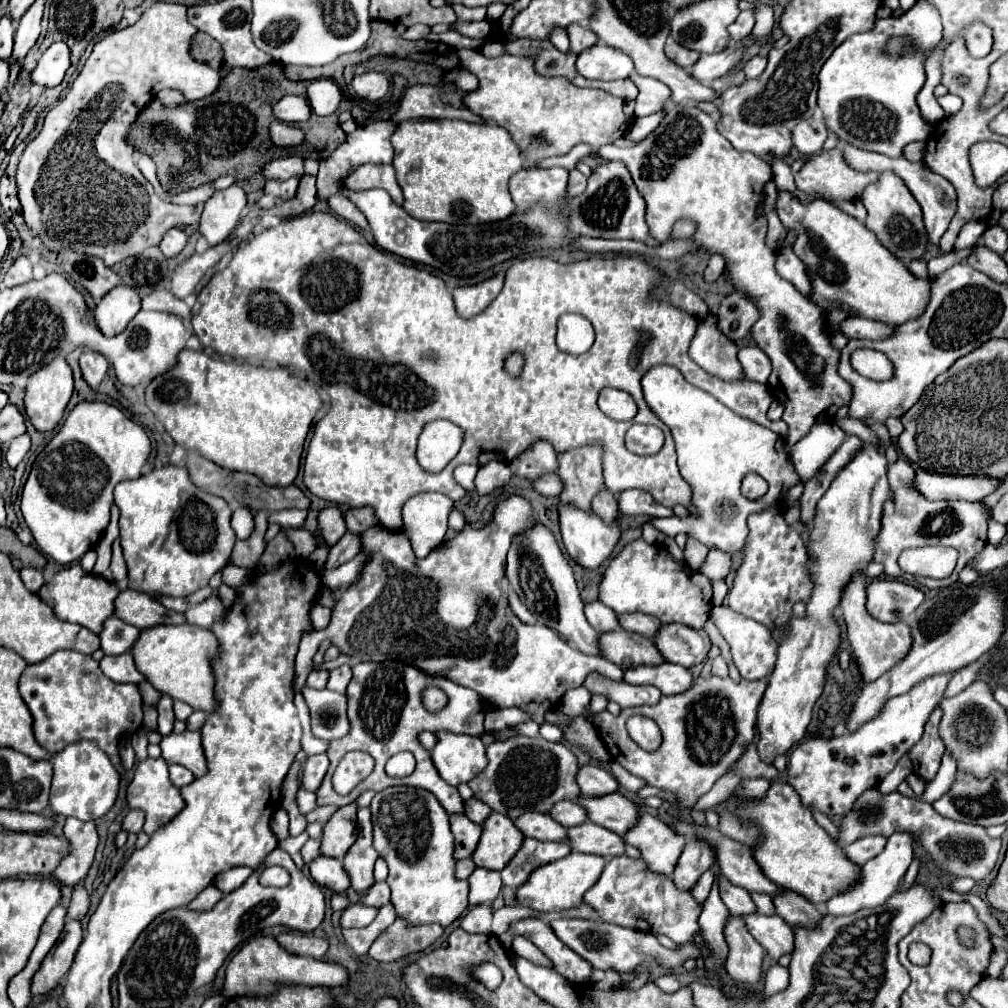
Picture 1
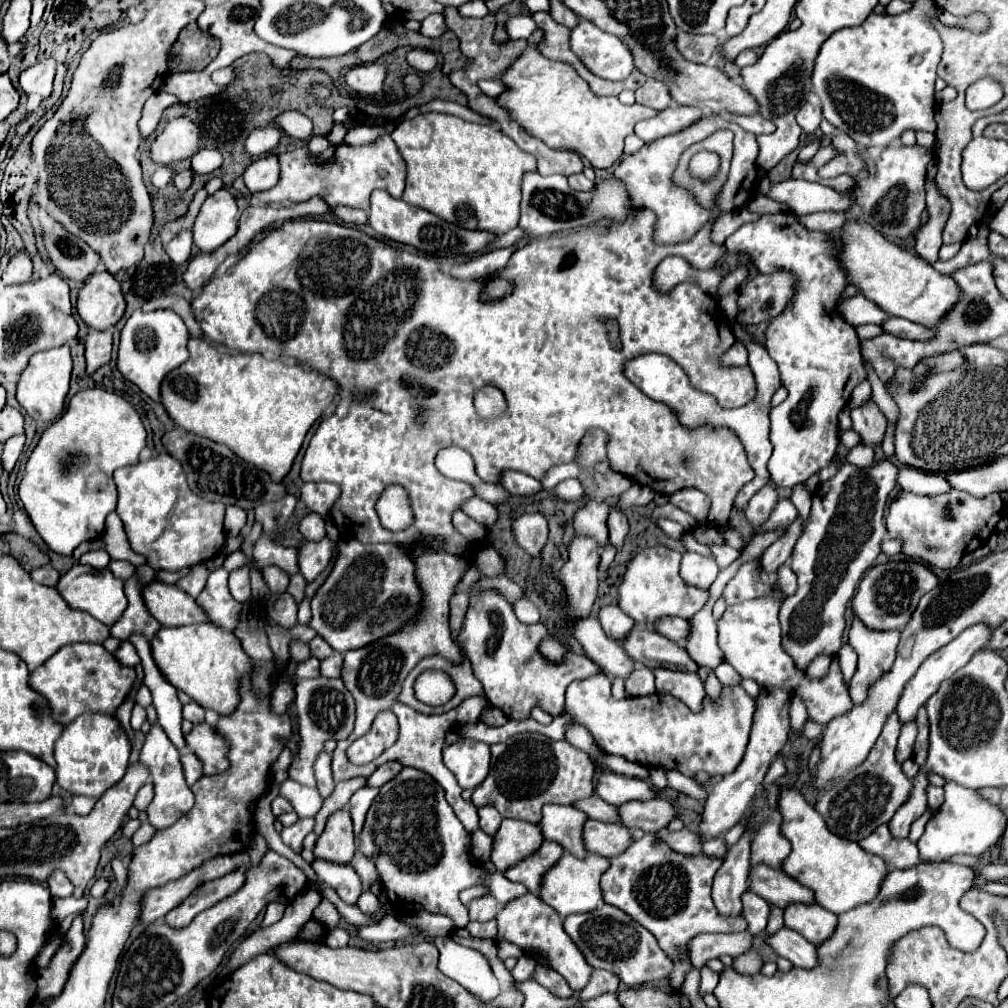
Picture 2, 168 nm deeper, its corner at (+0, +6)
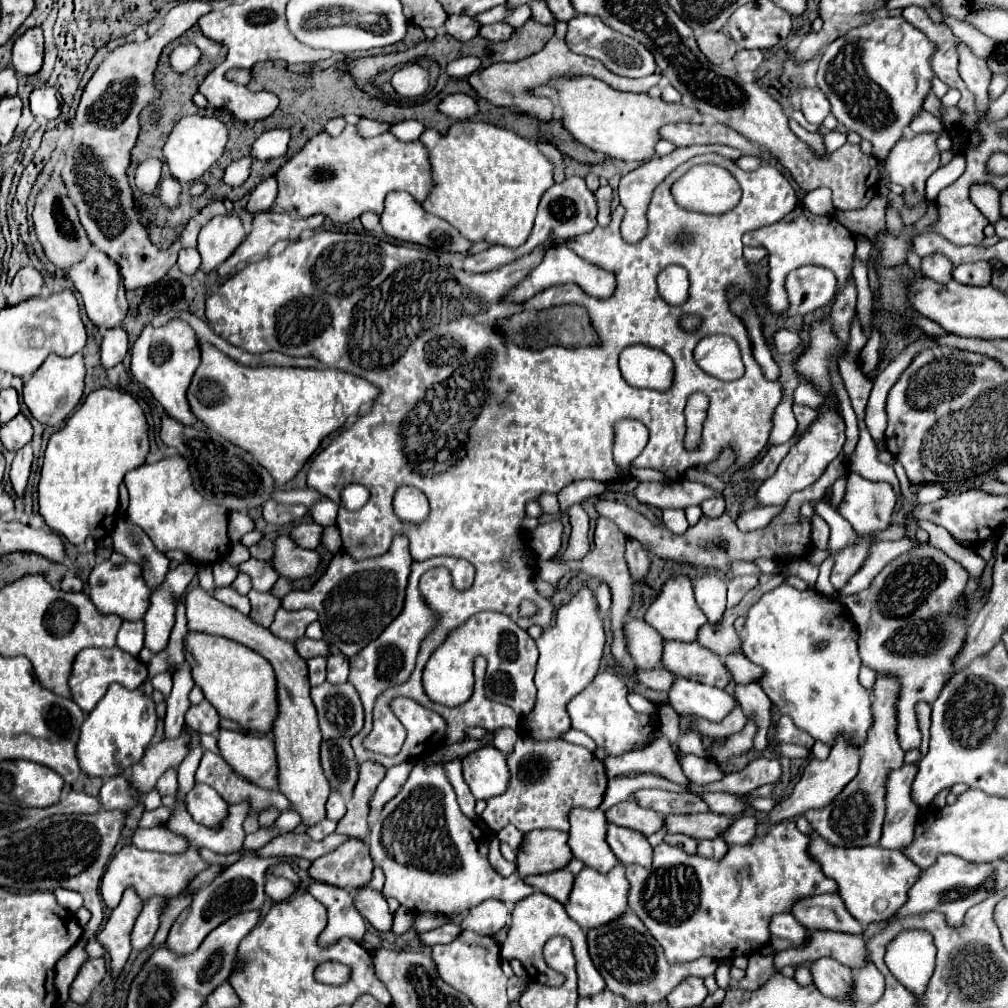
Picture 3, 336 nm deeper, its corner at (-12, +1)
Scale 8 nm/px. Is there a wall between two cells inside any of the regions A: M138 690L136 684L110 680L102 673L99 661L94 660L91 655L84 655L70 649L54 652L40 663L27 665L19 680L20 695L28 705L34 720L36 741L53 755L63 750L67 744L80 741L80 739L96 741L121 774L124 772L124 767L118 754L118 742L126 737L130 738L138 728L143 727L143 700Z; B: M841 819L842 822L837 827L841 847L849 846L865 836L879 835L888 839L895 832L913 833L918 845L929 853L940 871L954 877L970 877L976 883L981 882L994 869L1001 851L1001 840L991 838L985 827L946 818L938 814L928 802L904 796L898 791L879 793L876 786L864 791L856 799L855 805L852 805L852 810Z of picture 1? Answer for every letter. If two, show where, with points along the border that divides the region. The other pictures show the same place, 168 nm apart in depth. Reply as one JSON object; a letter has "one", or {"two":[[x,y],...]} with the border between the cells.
{"A":"one","B":"one"}

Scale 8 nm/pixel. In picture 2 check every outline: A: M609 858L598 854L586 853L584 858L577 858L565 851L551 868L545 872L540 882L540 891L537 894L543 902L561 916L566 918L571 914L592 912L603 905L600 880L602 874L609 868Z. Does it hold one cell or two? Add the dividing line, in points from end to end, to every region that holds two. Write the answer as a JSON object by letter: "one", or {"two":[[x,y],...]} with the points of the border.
{"A":"one"}

